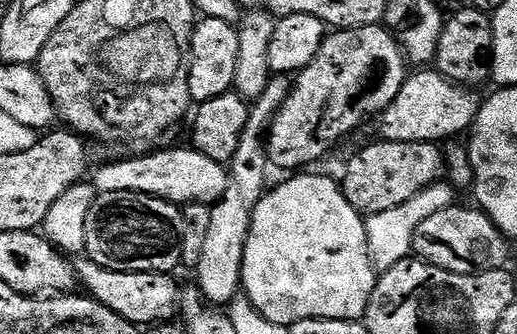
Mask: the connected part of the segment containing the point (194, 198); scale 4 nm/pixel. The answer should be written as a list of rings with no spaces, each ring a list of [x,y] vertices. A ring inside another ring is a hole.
[[[193,147],[162,149],[142,157],[116,161],[100,168],[92,178],[92,184],[99,194],[138,193],[152,194],[177,205],[213,205],[227,190],[229,170],[214,159],[194,150]]]

